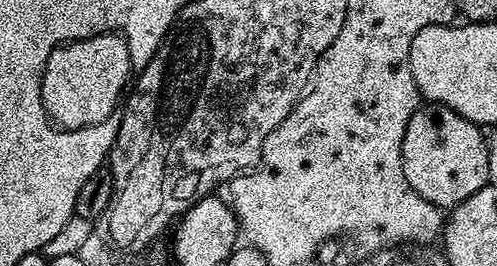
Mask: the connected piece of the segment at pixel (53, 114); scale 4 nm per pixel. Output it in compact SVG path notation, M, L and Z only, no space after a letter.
M118 33L68 41L55 48L46 60L42 74L42 105L52 123L64 131L97 125L116 111L132 72L127 41Z

